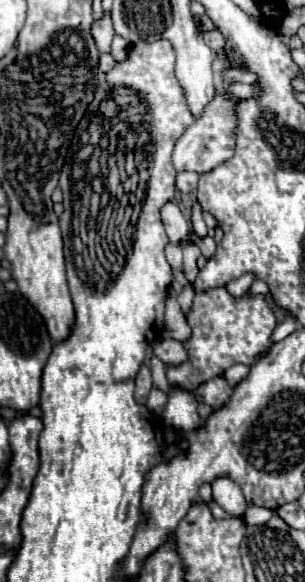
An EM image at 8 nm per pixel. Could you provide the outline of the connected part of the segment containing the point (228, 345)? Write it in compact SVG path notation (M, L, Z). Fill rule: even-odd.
M213 288L195 296L191 312L187 316L193 336L185 342L189 360L181 366L167 368L171 384L179 384L185 390L195 390L201 382L223 374L233 364L251 366L261 350L271 344L273 328L277 326L271 308L263 296L241 296L233 298L225 288Z

